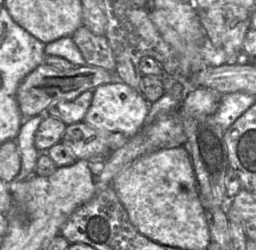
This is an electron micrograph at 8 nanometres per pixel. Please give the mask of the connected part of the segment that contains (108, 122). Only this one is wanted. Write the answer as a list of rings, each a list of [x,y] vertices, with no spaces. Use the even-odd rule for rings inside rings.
[[[120,80],[103,84],[93,90],[93,98],[83,122],[104,132],[119,132],[132,137],[144,126],[149,103],[142,94]]]

